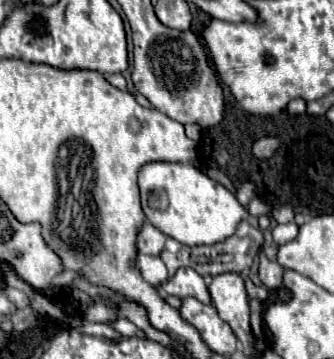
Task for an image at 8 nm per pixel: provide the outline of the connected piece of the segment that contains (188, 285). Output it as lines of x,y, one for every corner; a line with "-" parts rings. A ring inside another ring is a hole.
180,267
164,285
162,291
166,291
168,295
176,295
180,299
184,297
194,297
200,303
210,303
210,295
206,289
204,279
190,267

